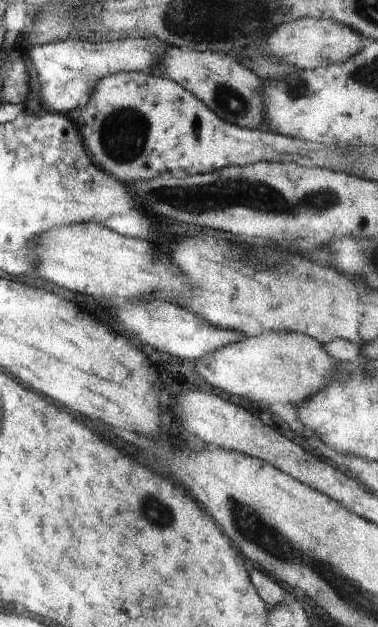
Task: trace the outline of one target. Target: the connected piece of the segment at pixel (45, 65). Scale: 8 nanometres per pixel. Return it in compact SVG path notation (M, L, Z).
M73 38L58 40L47 45L34 46L24 53L27 63L32 71L33 83L39 87L41 99L50 109L58 111L59 114L68 115L69 111L84 109L90 101L95 85L106 76L118 72L142 72L144 74L160 73L159 64L161 58L167 52L167 47L163 41L151 38L122 38L119 40L103 39L102 41L91 41L83 38Z

